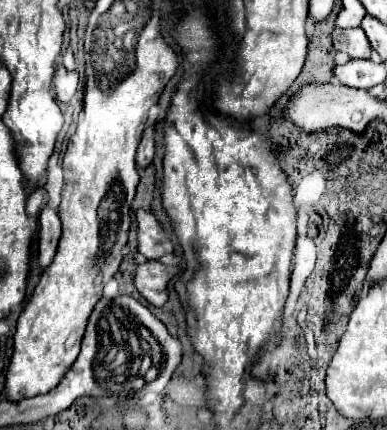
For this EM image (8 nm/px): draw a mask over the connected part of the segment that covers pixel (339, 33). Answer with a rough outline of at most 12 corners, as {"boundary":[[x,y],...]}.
{"boundary":[[335,28],[335,50],[369,58],[369,40],[361,28]]}

